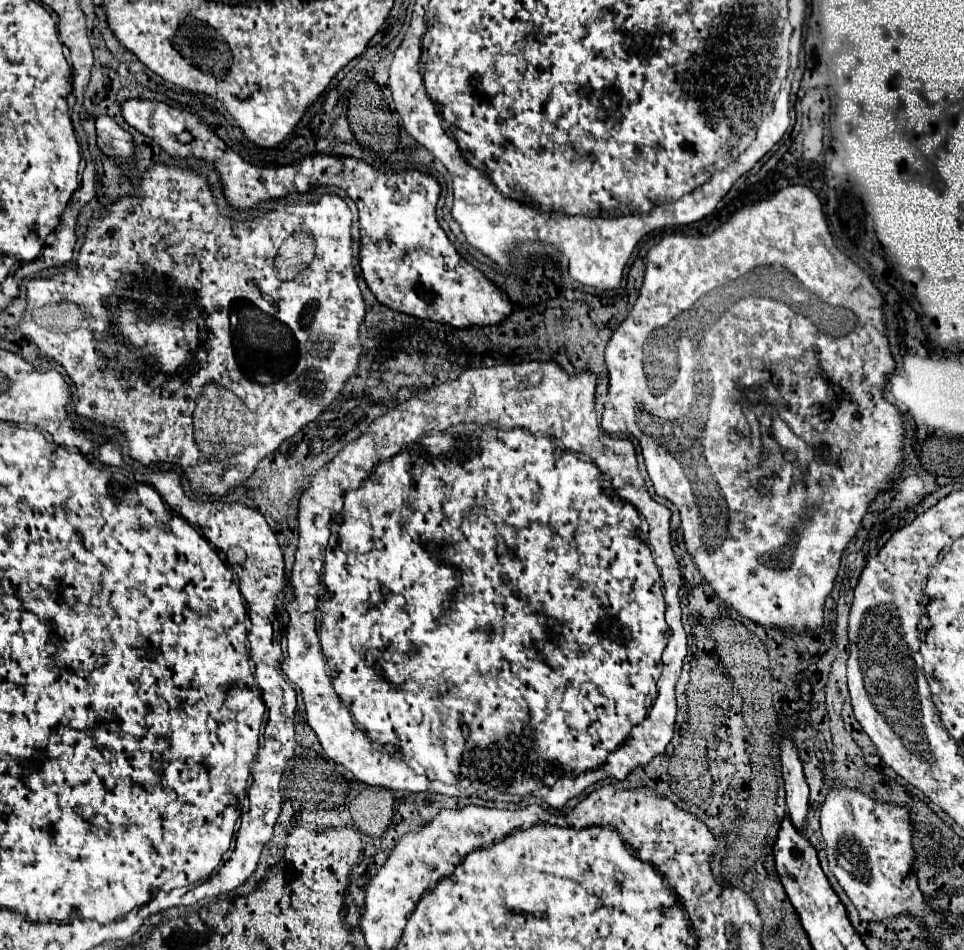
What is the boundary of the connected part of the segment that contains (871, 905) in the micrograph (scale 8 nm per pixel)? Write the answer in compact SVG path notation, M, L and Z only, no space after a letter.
M836 786L830 788L822 808L820 808L820 830L822 838L826 842L826 858L828 868L840 882L846 896L856 906L862 920L884 920L888 916L896 914L910 914L910 916L924 916L924 896L918 892L918 880L912 870L914 858L912 858L912 822L910 814L904 806L886 804L880 800L874 800L860 792L858 788L848 786Z

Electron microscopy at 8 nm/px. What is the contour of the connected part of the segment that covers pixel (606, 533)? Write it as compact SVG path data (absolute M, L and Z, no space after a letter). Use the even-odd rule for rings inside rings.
M532 360L532 362L520 362L520 364L502 364L502 366L490 366L490 368L468 368L468 370L464 370L464 372L462 372L462 374L460 374L460 376L458 376L458 378L456 378L456 380L452 380L452 382L446 382L446 384L442 384L442 386L436 386L436 388L432 388L432 390L428 390L428 392L426 392L426 422L422 422L422 414L418 414L418 410L414 410L414 406L410 406L410 410L406 410L406 402L402 402L402 404L396 404L396 406L394 406L394 408L390 408L390 410L388 410L388 412L386 412L386 414L384 414L384 416L380 416L380 418L376 418L376 420L374 420L374 422L372 422L372 424L370 424L370 426L368 426L368 430L366 430L366 432L364 432L364 434L362 434L362 436L360 436L360 438L356 438L356 440L354 440L354 442L350 442L350 444L346 444L346 446L344 446L344 448L342 448L342 452L338 452L338 454L336 454L336 456L334 456L334 458L332 458L332 460L330 460L330 462L328 462L328 468L326 468L326 466L324 466L324 468L320 468L320 470L318 470L318 472L316 472L316 476L314 476L314 478L312 478L312 484L310 484L310 488L308 488L308 490L306 490L306 492L304 492L304 494L302 494L302 498L300 498L300 506L298 506L298 550L296 550L296 560L294 560L294 568L292 568L292 576L290 576L290 586L292 586L292 594L294 594L294 598L292 598L292 602L286 602L286 604L284 604L284 606L286 606L286 612L288 612L288 618L290 618L290 622L288 622L288 630L286 630L286 638L288 638L288 658L286 658L286 660L282 660L282 664L280 664L280 666L282 666L282 672L284 672L284 674L286 674L286 676L288 676L288 678L290 678L290 682L292 682L292 684L296 684L296 686L298 686L298 688L300 688L300 692L302 692L302 698L304 698L304 706L306 706L306 722L308 722L308 726L310 726L310 728L312 728L312 730L314 730L314 734L316 734L316 736L318 736L318 742L320 742L320 744L322 744L322 748L324 748L324 752L326 752L326 754L328 754L328 756L330 756L330 758L332 758L332 760L334 760L334 762L336 762L336 764L342 764L342 766L344 766L344 768L348 768L348 770L350 770L350 772L352 772L352 774L354 774L354 778L356 778L356 780L360 780L360 782L364 782L364 784L368 784L368 786L384 786L384 788L388 788L388 790L406 790L406 792L426 792L426 790L428 790L428 792L438 792L438 788L436 788L436 786L438 786L438 784L436 784L436 782L430 782L430 780L440 780L440 782L442 782L442 786L458 786L458 788L460 788L460 790L462 790L462 798L470 798L470 796L476 796L476 798L482 798L482 800L488 800L488 802L516 802L516 800L518 800L518 796L524 796L524 794L532 794L532 792L534 792L534 790L538 790L538 788L544 788L544 786L550 786L550 788L544 788L544 790L540 790L540 792L538 792L538 798L542 798L542 800L544 800L544 802L546 802L546 804L550 804L550 806L552 806L552 808L558 808L558 810L560 810L560 808L564 808L564 802L566 802L566 800L570 800L570 798L574 798L574 796L580 796L580 792L584 792L584 788L588 788L588 786L590 786L590 784L594 784L594 782L598 782L598 780L602 780L602 778L616 778L616 780L624 780L624 778L626 778L626 776L628 776L628 774L630 774L630 772L632 772L632 770L634 770L634 768L638 768L638 766L644 766L644 764L648 764L648 762L650 762L650 760L652 760L652 758L654 758L654 756L658 756L658 754L664 754L664 748L666 748L666 746L668 746L668 742L670 742L670 740L672 740L672 734L674 734L674 718L676 718L676 696L674 696L674 684L676 684L676 680L678 680L678 678L680 678L680 672L682 672L682 662L684 662L684 658L686 658L686 650L688 650L688 646L686 646L686 634L684 634L684 628L682 628L682 620L680 620L680 600L678 600L678 588L680 588L680 570L678 570L678 560L676 560L676 556L674 556L674 552L672 552L672 544L670 544L670 510L668 510L668 508L666 508L666 506L662 506L662 504L658 504L658 502L656 502L656 500L652 500L652 496L650 496L650 494L648 494L648 490L646 490L646 484L644 484L644 478L642 478L642 476L640 476L640 472L638 472L638 462L636 462L636 450L634 450L634 444L632 444L632 442L628 442L628 438L618 438L618 436L612 436L612 434L606 434L606 432L604 432L604 430L600 430L600 426L598 426L598 420L596 420L596 408L594 408L594 388L596 388L596 376L594 376L594 374L592 374L592 372L588 372L588 370L586 370L586 372L580 372L580 374L568 374L568 372L564 372L564 370L562 370L562 368L560 368L560 364L558 364L558 362L554 362L554 360L544 360L544 362L536 362L536 360ZM468 410L470 410L470 422L476 422L476 424L488 424L488 422L494 422L494 424L498 424L498 426L506 426L506 428L510 428L510 430L500 430L500 428L494 428L494 426L476 426L476 424L458 424L458 422L466 422L466 420L468 420ZM572 452L576 452L576 454L586 454L586 456L588 456L588 458L592 458L592 462L594 462L594 464L596 464L596 466L594 466L594 464L592 464L592 462L588 462L588 460L582 460L582 458L578 458L578 456L576 456L576 454L572 454ZM632 504L634 504L634 506L636 506L636 508L638 508L638 512L640 512L640 514L642 514L642 516L644 516L644 520L646 520L646 522L648 522L648 540L650 540L650 548L648 548L648 542L646 542L646 536L644 536L644 532L642 532L642 528L640 528L640 526L642 526L642 520L640 520L640 516L638 516L638 512L636 512L636 510L634 510L634 506L632 506ZM338 512L340 512L340 518L338 518L338 522L334 522L334 524L332 524L332 516L335 516L335 515L336 515L336 514L338 514ZM322 584L324 584L324 586L326 586L326 590L324 590L324 592L322 592L322 594L320 594L320 600L318 600L318 590L320 590L320 586L322 586ZM316 606L318 606L318 622L320 622L320 626L318 626L318 632L320 632L320 638L318 638L318 632L316 632ZM352 716L354 716L354 718L356 718L356 720L358 720L358 722L360 722L360 726L362 726L362 730L364 730L364 732L366 732L366 734L368 734L368 736L370 736L370 738L368 738L368 736L366 736L366 734L364 734L364 732L362 732L362 730L360 730L360 728L356 728L356 724L354 724L354 720L352 720ZM370 740L372 740L372 742L374 742L374 744L378 744L378 746L384 746L384 748L388 748L388 746L390 746L390 748L394 748L394 758L396 758L396 760L402 760L402 762L396 762L396 760L392 760L392 758L390 758L390 756L388 756L388 754L382 754L382 752L378 752L378 750L374 750L374 748L372 748L372 744L370 744Z

